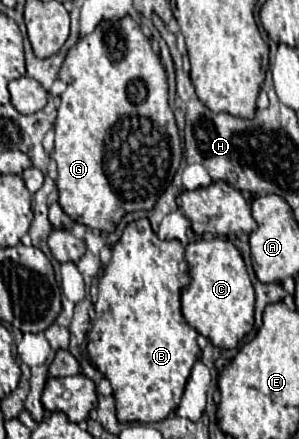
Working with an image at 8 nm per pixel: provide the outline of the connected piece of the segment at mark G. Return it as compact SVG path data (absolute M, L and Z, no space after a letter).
M124 16L120 20L102 20L90 34L82 36L68 50L58 78L66 82L54 120L56 144L52 158L58 166L58 202L72 220L100 232L112 232L124 214L154 206L156 198L172 182L182 158L176 118L168 104L166 68L152 50L140 22Z

